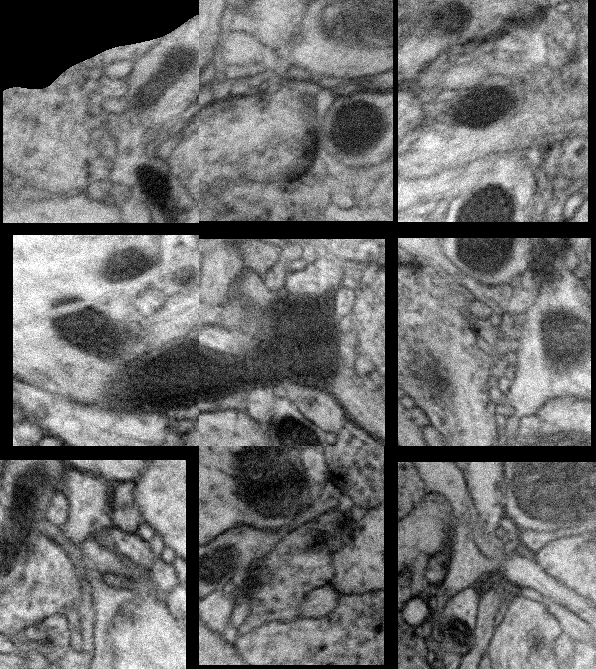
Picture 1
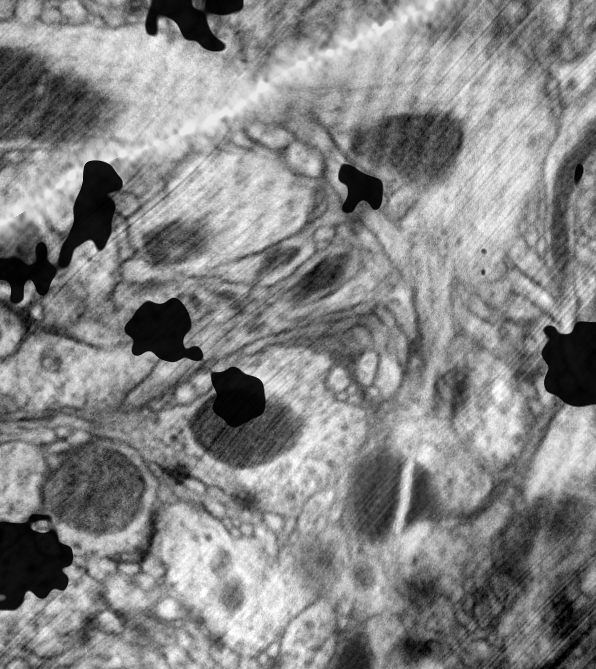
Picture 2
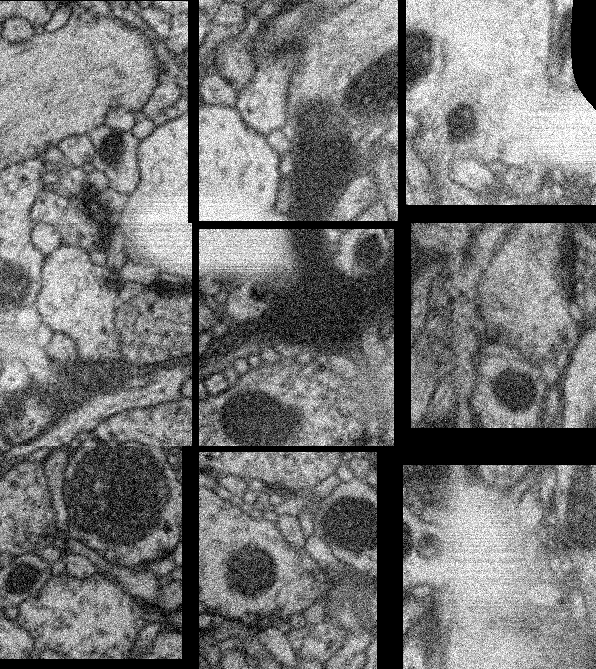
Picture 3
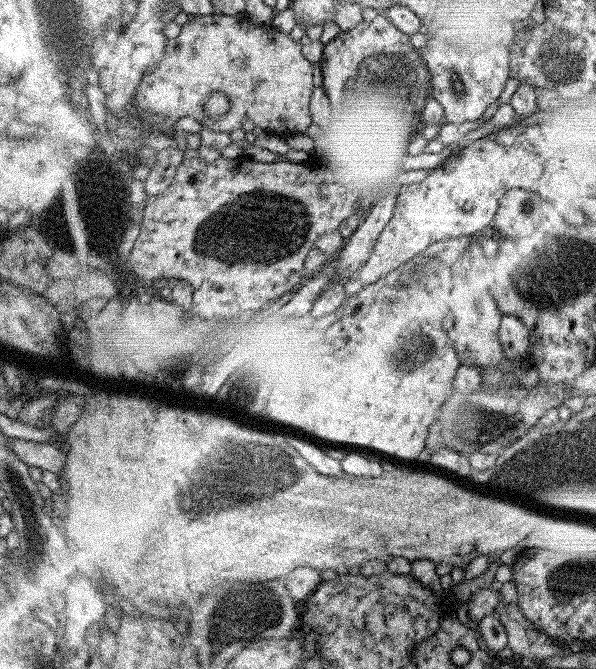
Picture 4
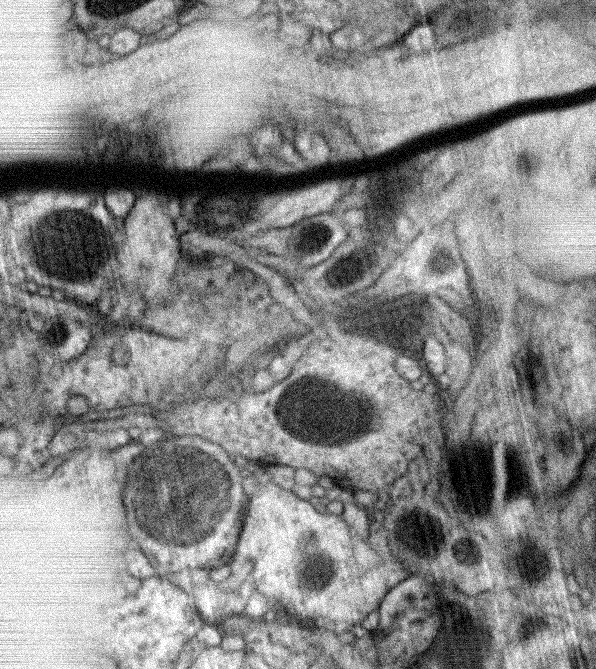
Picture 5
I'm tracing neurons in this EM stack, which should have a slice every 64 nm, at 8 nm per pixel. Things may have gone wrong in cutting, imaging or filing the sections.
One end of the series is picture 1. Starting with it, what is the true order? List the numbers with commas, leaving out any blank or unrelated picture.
1, 3, 5, 2, 4

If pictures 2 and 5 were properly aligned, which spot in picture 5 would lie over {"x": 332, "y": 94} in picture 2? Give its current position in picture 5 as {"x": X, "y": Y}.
{"x": 368, "y": 116}

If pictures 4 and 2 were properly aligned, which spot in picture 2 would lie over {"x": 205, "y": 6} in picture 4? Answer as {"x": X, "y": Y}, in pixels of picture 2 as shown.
{"x": 243, "y": 662}

